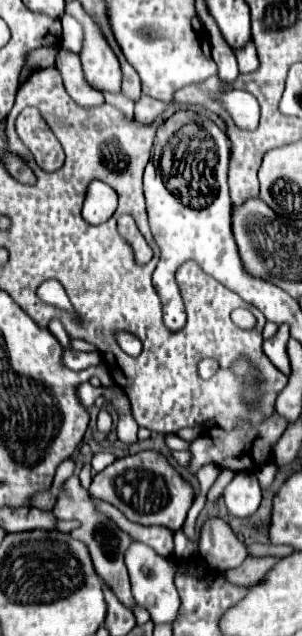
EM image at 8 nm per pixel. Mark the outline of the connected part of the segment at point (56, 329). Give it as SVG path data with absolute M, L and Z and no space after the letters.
M52 319L48 329L58 339L63 348L71 348L70 338L59 320Z

